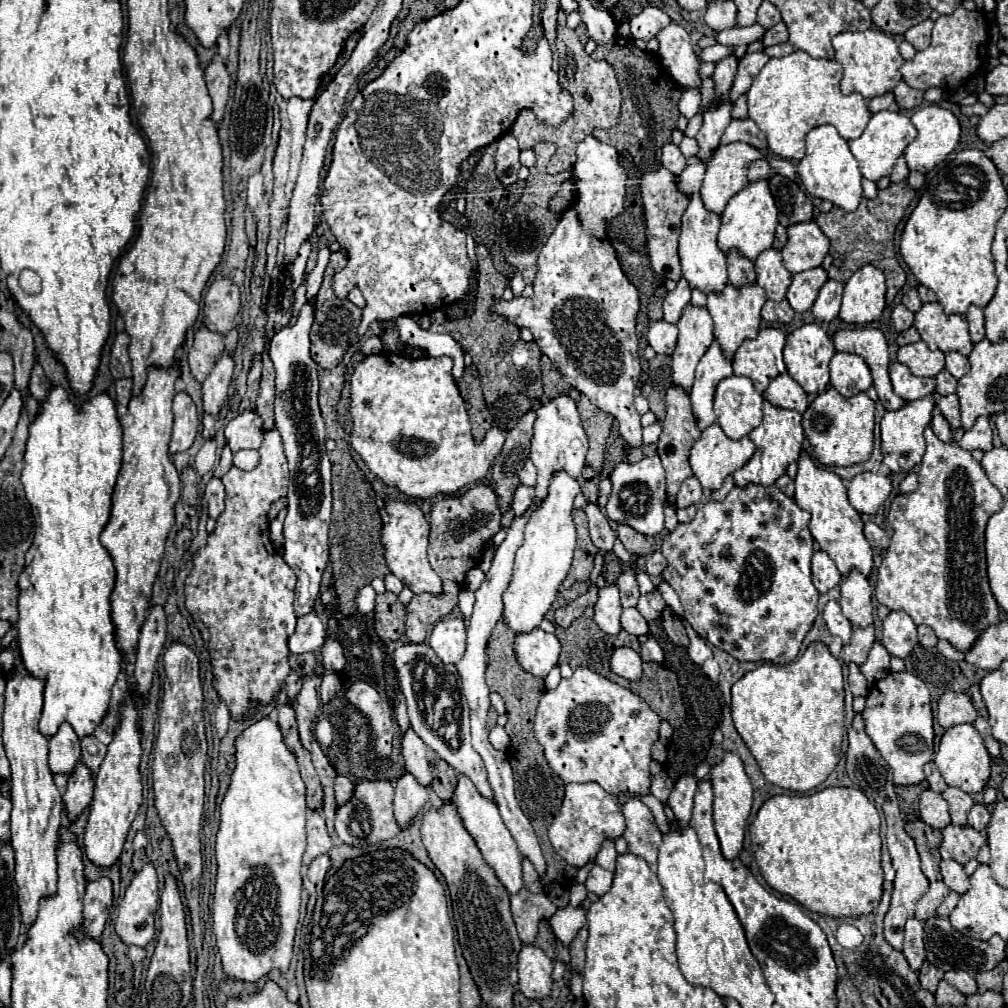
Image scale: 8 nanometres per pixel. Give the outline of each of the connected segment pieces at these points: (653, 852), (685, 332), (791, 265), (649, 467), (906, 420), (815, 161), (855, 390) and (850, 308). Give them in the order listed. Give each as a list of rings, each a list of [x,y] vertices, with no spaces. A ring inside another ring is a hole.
[[[630,798],[622,806],[622,814],[626,818],[624,840],[628,842],[628,852],[644,858],[650,866],[654,866],[662,834],[654,822],[650,808],[640,798]]]
[[[688,304],[682,310],[676,326],[680,334],[672,354],[672,380],[684,390],[690,390],[694,382],[694,368],[714,340],[714,324],[710,312],[704,306]]]
[[[814,220],[792,224],[788,226],[788,242],[782,248],[782,262],[792,274],[798,274],[820,266],[828,248],[830,242]]]
[[[658,456],[652,458],[644,458],[636,464],[628,464],[628,462],[620,462],[614,472],[610,474],[612,480],[612,496],[606,504],[606,514],[610,520],[620,522],[620,524],[628,524],[634,530],[642,532],[644,536],[654,536],[660,534],[664,530],[664,496],[666,496],[666,488],[664,488],[664,468]],[[622,490],[630,490],[630,496],[626,500],[620,498]]]
[[[928,394],[926,398],[906,402],[900,410],[896,412],[886,412],[880,426],[882,426],[882,454],[884,454],[884,464],[892,472],[912,472],[916,464],[920,464],[924,456],[924,430],[930,426],[932,412],[936,408],[936,394]]]
[[[818,126],[806,136],[806,156],[798,164],[798,176],[808,194],[828,200],[842,210],[856,210],[862,200],[862,174],[858,162],[852,156],[848,142],[838,134],[834,126]]]
[[[836,352],[830,360],[830,384],[842,396],[856,396],[872,386],[872,374],[866,360],[858,354]]]
[[[872,264],[862,266],[846,282],[840,318],[850,324],[868,324],[878,320],[886,308],[886,278]]]

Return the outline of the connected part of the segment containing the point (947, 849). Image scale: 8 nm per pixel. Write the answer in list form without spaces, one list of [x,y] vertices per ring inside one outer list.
[[[948,824],[942,830],[940,854],[942,854],[942,858],[952,858],[960,864],[966,864],[968,860],[976,858],[980,846],[984,846],[984,844],[986,844],[986,838],[982,832],[978,832],[970,826]]]

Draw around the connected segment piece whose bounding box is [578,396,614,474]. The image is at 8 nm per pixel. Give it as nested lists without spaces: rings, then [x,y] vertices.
[[[582,396],[578,400],[578,410],[580,410],[580,418],[582,418],[582,426],[586,430],[586,436],[590,440],[590,450],[586,454],[586,464],[600,474],[602,472],[602,462],[604,462],[604,446],[606,446],[606,438],[610,436],[610,428],[612,428],[612,414],[596,408],[586,396]]]

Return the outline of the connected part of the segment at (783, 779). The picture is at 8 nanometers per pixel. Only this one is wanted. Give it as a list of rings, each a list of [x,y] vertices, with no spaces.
[[[812,642],[792,664],[764,664],[746,672],[732,686],[732,718],[744,744],[756,758],[764,778],[792,792],[808,792],[820,786],[840,760],[844,736],[844,680],[842,664],[830,654],[826,644]]]

